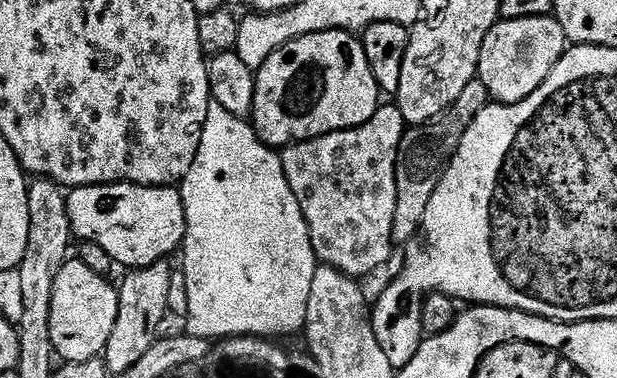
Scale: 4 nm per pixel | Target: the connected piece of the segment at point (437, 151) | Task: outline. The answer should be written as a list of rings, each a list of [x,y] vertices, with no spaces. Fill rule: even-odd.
[[[477,78],[470,82],[470,86],[466,86],[466,90],[462,90],[458,102],[450,105],[438,118],[434,118],[428,124],[409,127],[405,131],[398,146],[396,159],[398,202],[394,206],[393,245],[411,245],[421,235],[426,218],[426,206],[430,206],[430,198],[434,198],[438,182],[448,169],[448,163],[454,158],[470,122],[480,111],[487,108],[489,103],[490,97],[486,86]]]

